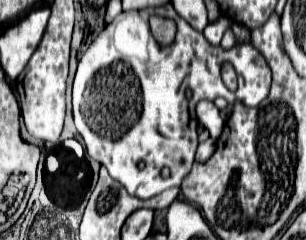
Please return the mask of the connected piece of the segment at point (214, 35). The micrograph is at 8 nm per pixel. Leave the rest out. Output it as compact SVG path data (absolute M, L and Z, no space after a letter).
M219 16L215 22L209 22L209 24L207 24L207 28L203 30L203 34L205 34L205 38L207 38L211 44L219 44L221 38L223 38L223 34L225 34L225 30L227 30L229 26L231 26L231 20L225 18L225 16Z

